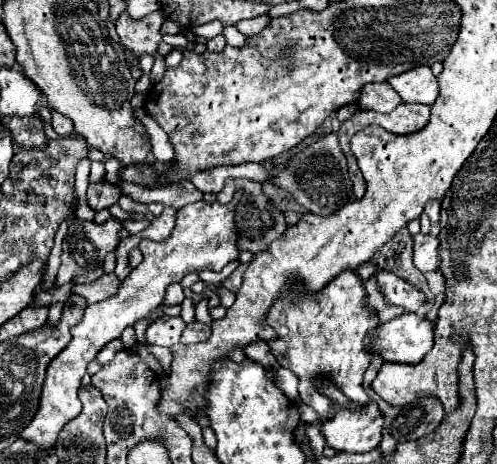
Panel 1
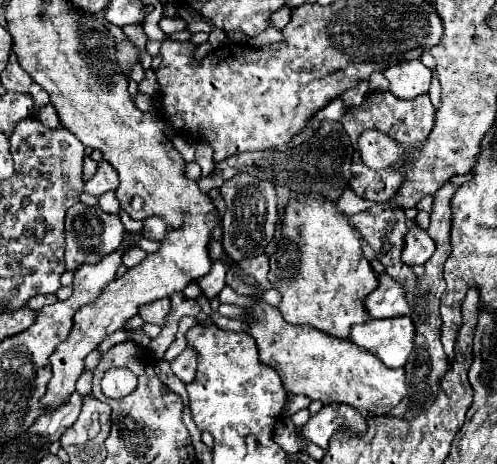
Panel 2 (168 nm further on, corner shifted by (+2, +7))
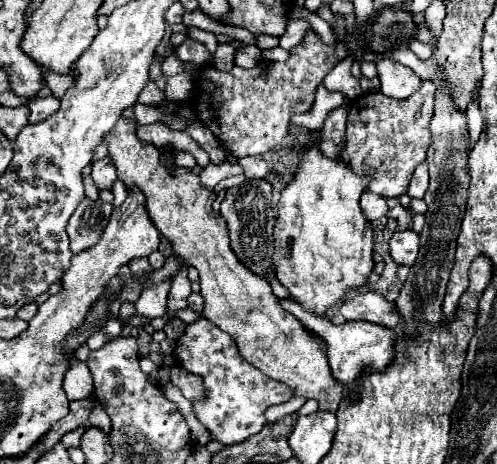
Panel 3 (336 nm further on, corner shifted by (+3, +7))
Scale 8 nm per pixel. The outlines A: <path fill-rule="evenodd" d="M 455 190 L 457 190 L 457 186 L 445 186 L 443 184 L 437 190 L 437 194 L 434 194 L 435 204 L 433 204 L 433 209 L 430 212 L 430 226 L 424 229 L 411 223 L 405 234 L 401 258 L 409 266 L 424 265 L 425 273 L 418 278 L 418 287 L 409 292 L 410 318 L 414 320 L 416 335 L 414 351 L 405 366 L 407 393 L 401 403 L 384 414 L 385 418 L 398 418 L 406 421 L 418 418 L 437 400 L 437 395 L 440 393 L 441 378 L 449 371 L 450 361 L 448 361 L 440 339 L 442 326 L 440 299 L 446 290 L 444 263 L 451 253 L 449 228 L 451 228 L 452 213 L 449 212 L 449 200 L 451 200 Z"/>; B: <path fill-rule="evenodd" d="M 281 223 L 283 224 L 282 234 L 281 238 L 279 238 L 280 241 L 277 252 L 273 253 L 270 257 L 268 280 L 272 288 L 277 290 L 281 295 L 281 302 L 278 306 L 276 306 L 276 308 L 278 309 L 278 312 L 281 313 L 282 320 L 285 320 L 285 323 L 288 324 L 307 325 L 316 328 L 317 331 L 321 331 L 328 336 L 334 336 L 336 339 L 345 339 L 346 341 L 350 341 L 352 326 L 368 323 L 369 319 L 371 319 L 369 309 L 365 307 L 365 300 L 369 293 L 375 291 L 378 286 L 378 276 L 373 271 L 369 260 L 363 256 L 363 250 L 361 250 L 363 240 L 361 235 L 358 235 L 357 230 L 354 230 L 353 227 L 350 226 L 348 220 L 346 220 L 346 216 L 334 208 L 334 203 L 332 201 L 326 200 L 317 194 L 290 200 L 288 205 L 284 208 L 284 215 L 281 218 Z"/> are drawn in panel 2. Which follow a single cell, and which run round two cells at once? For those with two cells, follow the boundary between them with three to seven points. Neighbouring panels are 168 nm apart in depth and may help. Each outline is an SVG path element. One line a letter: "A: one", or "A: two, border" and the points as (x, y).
A: two, border (426, 229), (425, 231), (434, 242), (435, 249), (424, 264)
B: one

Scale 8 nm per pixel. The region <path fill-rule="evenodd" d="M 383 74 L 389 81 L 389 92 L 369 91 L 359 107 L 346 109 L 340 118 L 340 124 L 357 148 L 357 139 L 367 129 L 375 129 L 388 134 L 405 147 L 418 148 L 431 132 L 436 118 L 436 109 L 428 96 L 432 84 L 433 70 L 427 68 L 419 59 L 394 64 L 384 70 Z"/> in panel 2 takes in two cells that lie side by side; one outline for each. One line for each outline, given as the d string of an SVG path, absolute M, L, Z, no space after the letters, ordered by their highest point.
M415 59L402 64L394 64L384 70L383 74L389 81L389 90L393 96L412 99L429 93L434 72L421 60Z
M369 91L359 107L346 109L340 118L340 124L343 125L343 129L355 148L357 148L358 137L367 129L375 129L388 134L400 144L404 144L405 147L418 148L431 132L435 118L436 109L428 94L412 99L401 99L393 96L390 91L387 93Z

